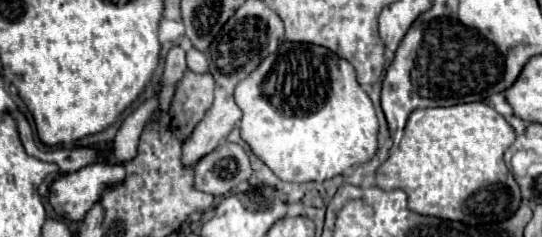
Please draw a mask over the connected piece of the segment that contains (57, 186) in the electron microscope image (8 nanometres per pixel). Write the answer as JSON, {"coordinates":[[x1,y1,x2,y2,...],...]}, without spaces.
{"coordinates":[[92,163,76,173,60,175,50,185,50,205,58,215,70,221,82,221,86,211,100,199,106,185,124,179,124,167,116,163]]}

